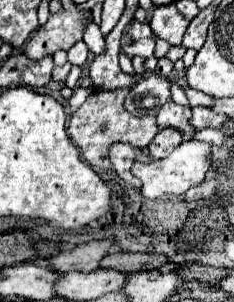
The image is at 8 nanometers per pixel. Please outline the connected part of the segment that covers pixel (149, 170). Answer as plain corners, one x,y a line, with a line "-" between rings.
183,141
173,149
173,153
165,159
149,159
149,161
135,161
133,175
141,181
141,195
145,199
159,199
163,195
185,195
185,191
205,179
209,171
209,153
211,145
201,141

